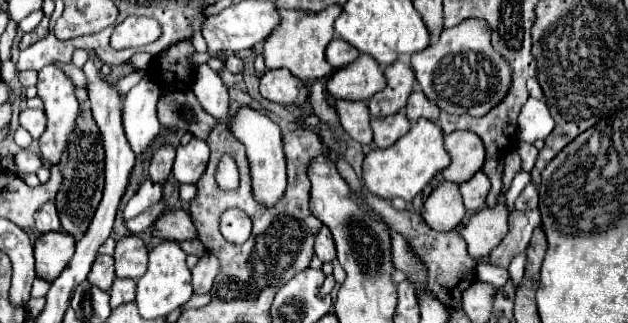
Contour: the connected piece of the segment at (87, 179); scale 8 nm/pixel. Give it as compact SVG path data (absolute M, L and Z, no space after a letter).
M76 88L76 98L80 102L80 112L78 112L78 126L74 130L74 134L70 134L68 138L68 146L66 146L66 154L62 156L62 162L58 162L58 168L62 170L62 186L56 194L56 208L60 214L60 222L62 222L62 230L66 230L70 236L74 236L74 240L80 240L90 222L92 216L102 200L102 190L104 190L104 150L102 150L102 136L98 134L98 126L92 118L90 112L90 104L88 104L88 94L84 88Z

